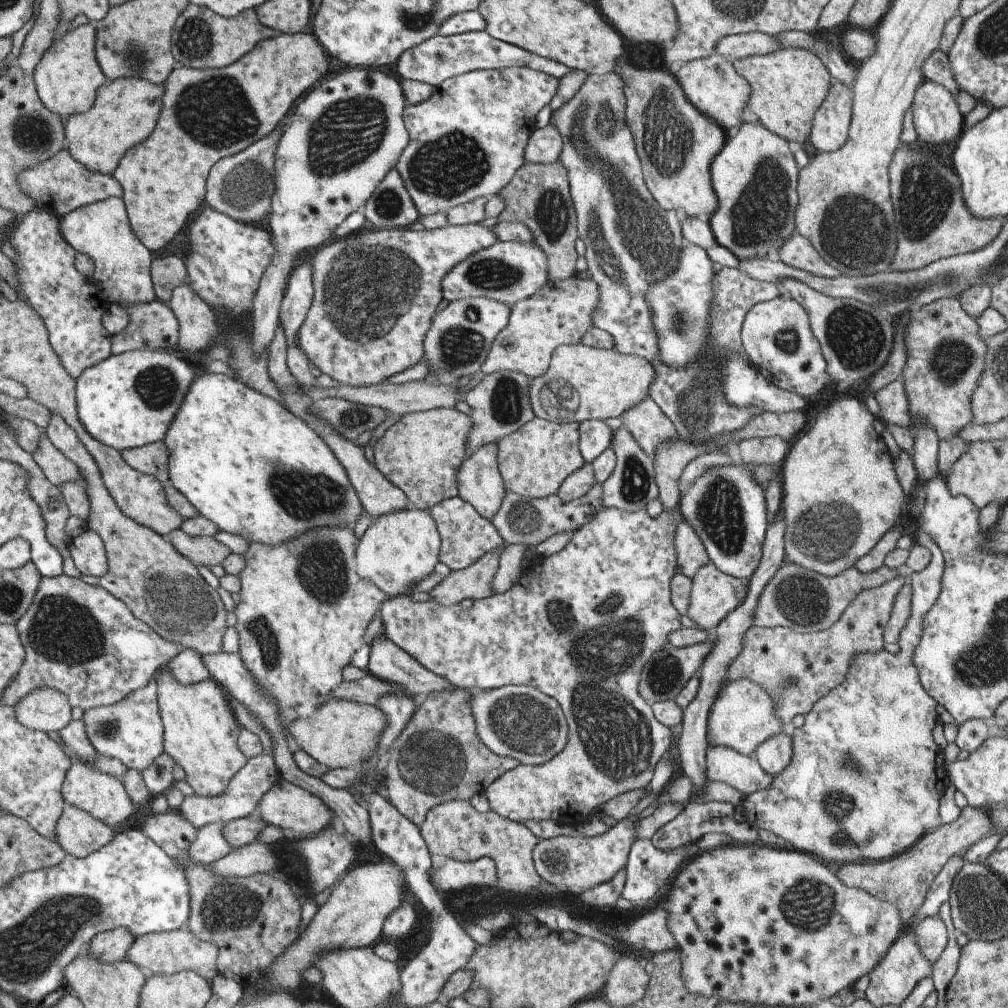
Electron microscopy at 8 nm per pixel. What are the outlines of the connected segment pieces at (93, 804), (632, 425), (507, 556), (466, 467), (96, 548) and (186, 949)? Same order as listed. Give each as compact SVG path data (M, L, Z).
M71 760L60 792L65 804L71 804L83 812L87 812L89 816L93 816L111 828L117 828L121 822L127 820L136 811L136 807L130 802L119 779L78 761Z
M649 396L639 404L625 410L620 416L623 426L631 434L635 443L646 456L653 457L653 452L665 440L673 440L675 428Z
M525 544L506 545L499 555L499 565L491 581L491 592L493 595L507 592L515 582L519 581L522 570L521 561L527 550L534 550L535 545Z
M495 442L477 448L457 468L456 497L469 504L483 520L491 521L506 494L495 462Z
M83 530L79 536L68 540L69 558L77 572L101 578L107 572L103 542L93 530Z
M186 928L151 932L144 936L137 936L126 953L126 960L135 964L144 978L153 974L174 974L175 972L190 971L203 980L210 982L217 974L217 948L208 941L199 940Z

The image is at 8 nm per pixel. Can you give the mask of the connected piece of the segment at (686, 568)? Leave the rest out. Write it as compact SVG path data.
M683 521L676 525L673 548L675 569L686 578L691 579L701 566L709 562L697 534Z

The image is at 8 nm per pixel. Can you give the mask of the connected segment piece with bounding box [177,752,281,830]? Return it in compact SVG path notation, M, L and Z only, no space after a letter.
M263 752L261 755L249 758L243 768L235 772L235 776L229 780L227 788L217 796L185 796L183 802L178 807L177 812L184 820L187 820L196 830L199 830L205 824L213 822L230 822L254 815L255 808L261 800L261 796L273 786L280 782L281 778L276 770L272 758L268 753Z

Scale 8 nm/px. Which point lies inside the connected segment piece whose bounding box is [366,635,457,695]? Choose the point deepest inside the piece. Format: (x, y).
(386, 662)

